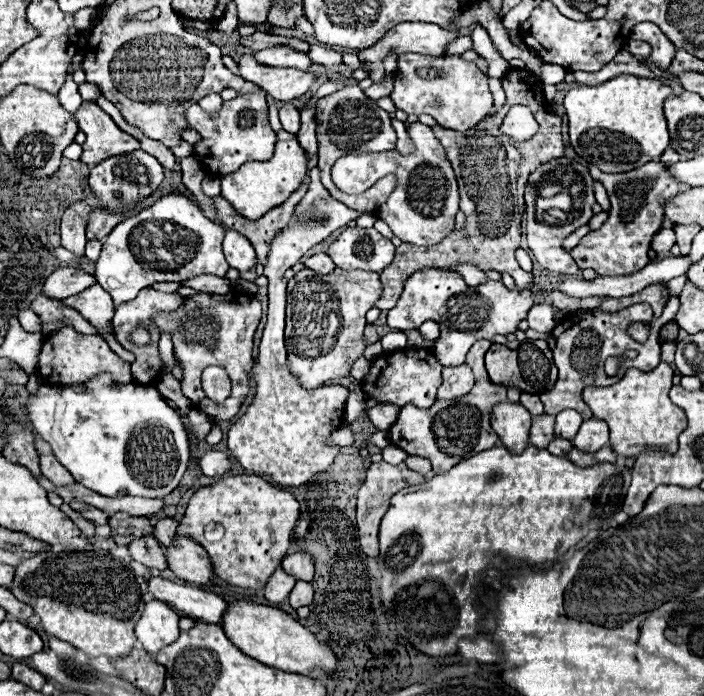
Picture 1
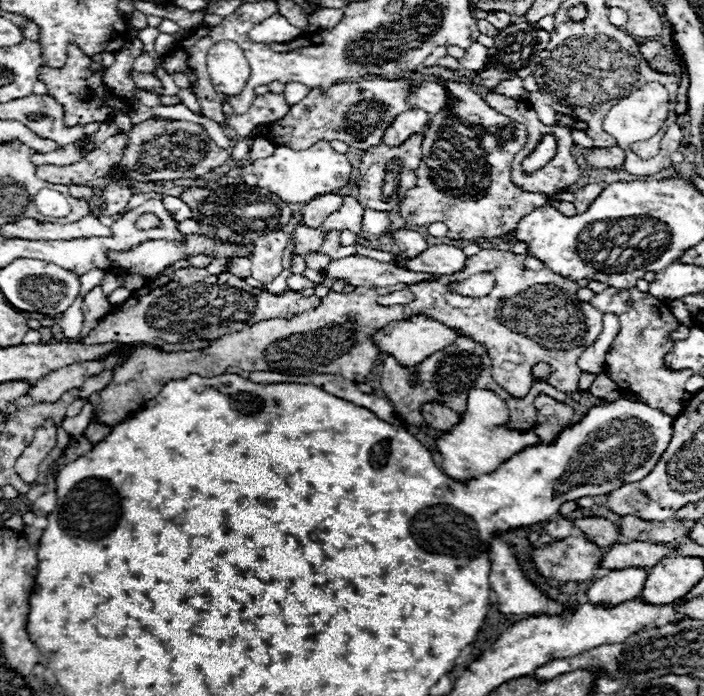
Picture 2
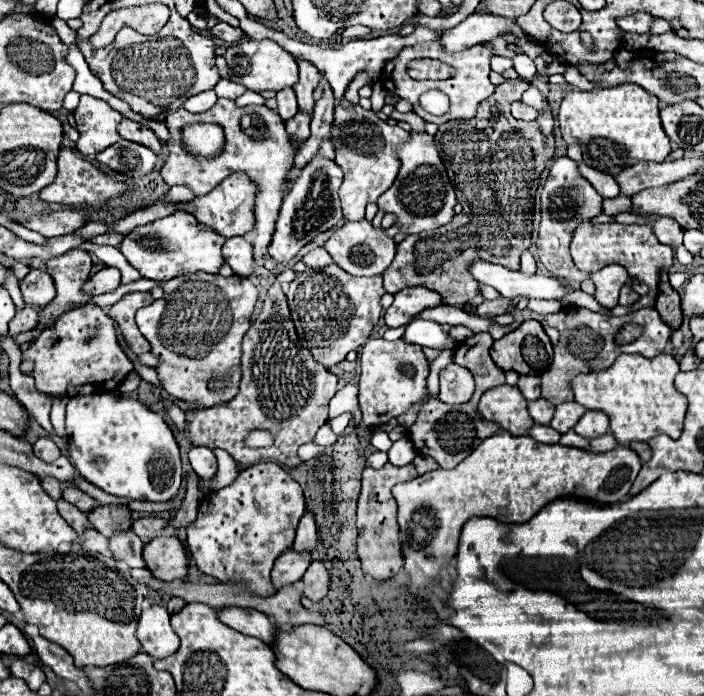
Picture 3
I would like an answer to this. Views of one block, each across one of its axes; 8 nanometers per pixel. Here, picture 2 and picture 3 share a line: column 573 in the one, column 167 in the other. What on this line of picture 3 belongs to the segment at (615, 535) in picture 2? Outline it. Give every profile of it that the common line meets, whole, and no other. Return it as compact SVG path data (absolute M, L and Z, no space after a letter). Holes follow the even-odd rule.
M140 518L140 520L132 522L130 530L140 538L144 538L144 536L154 538L160 534L160 530L166 528L166 524L168 524L168 520L162 520L162 518Z

